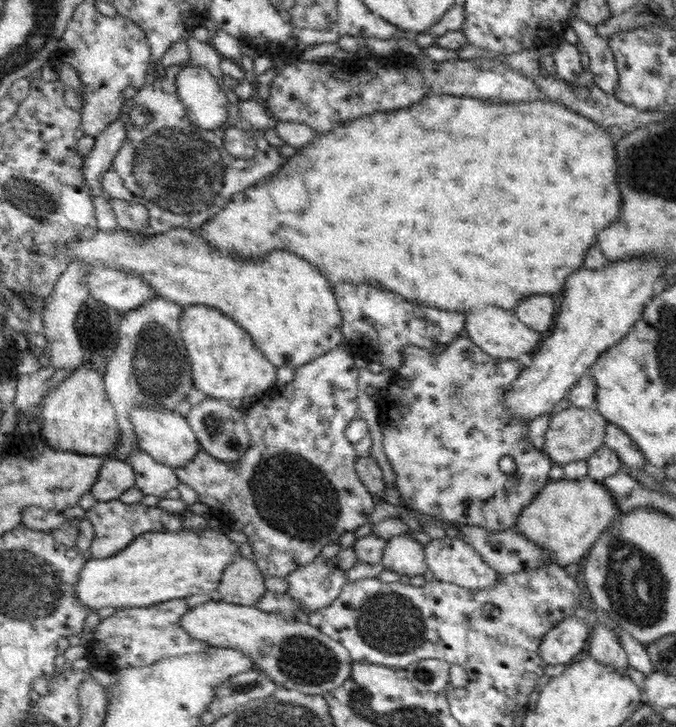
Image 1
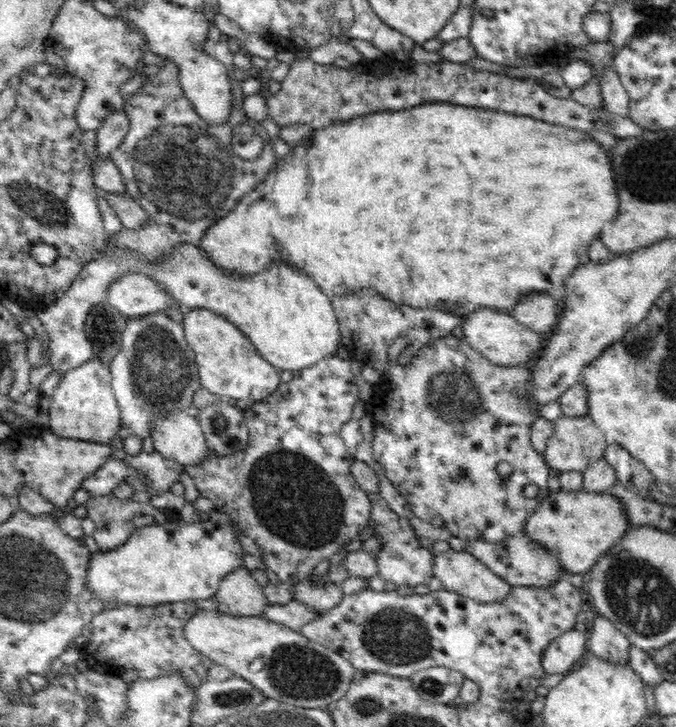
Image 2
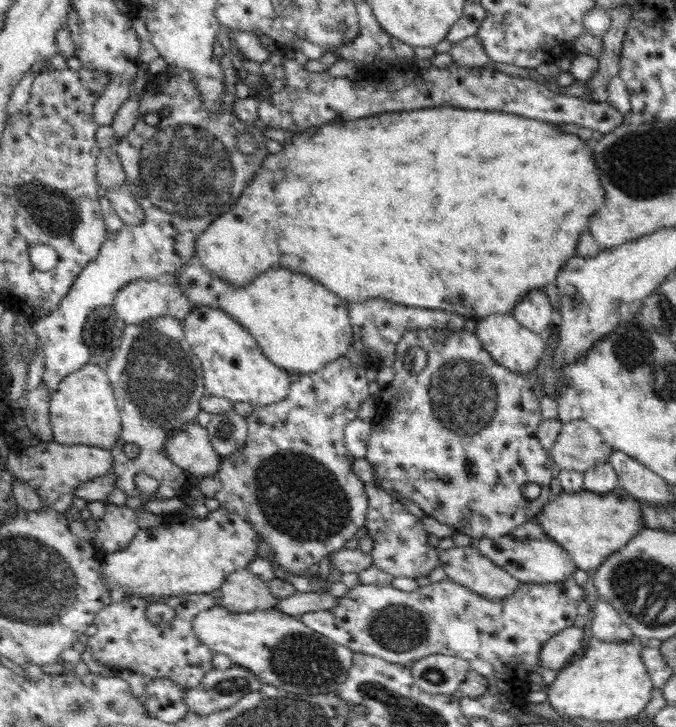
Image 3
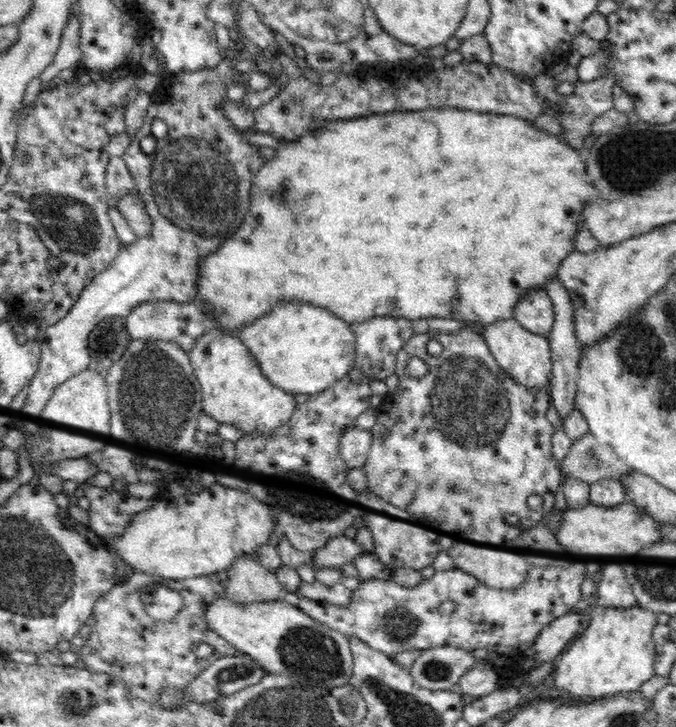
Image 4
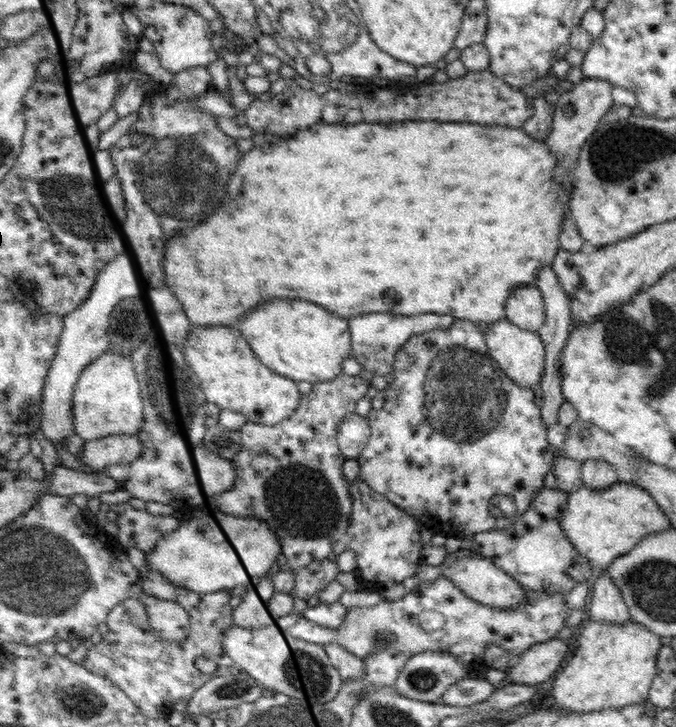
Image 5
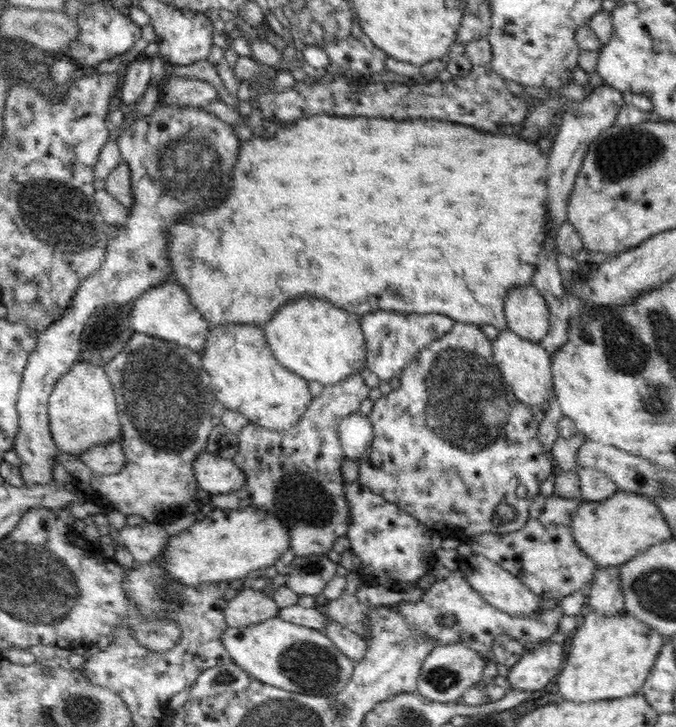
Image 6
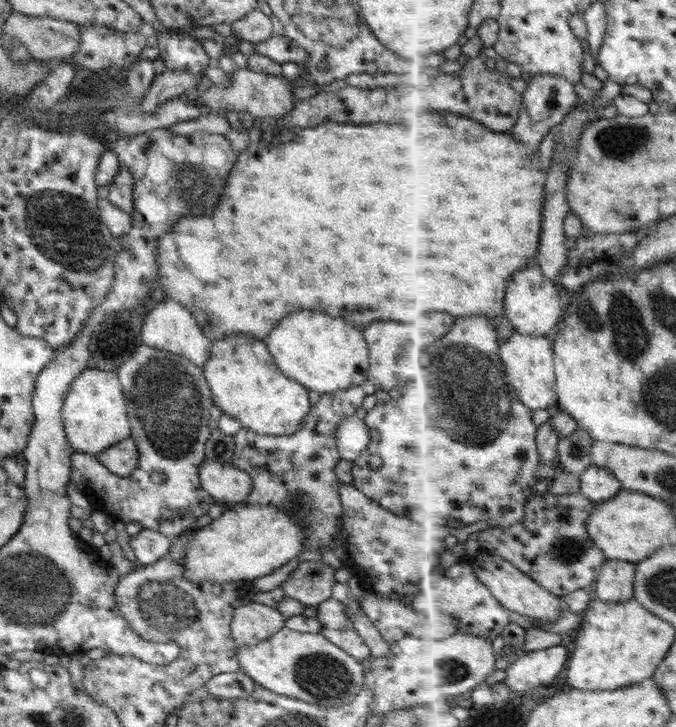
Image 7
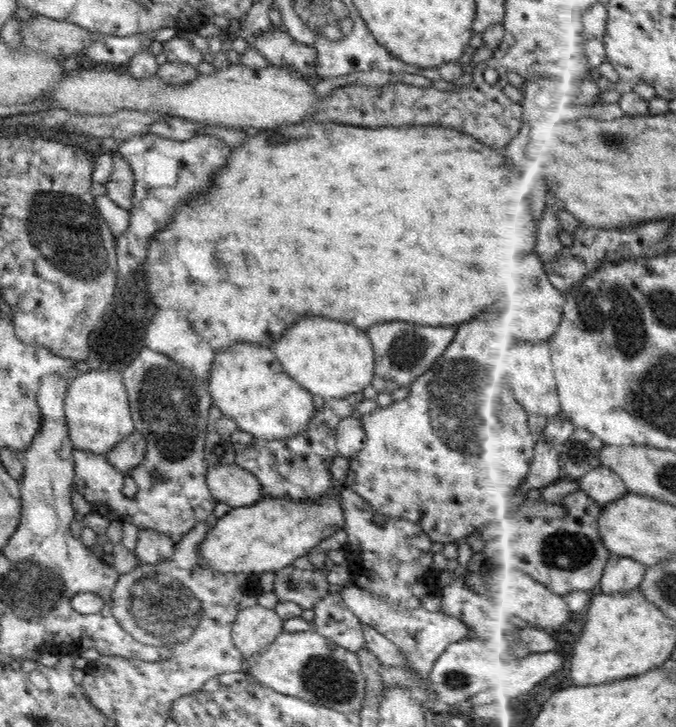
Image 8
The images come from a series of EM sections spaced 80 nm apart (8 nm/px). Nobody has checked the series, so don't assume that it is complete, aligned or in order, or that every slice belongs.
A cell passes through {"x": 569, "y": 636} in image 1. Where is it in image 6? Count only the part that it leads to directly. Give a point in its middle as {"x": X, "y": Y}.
{"x": 535, "y": 670}

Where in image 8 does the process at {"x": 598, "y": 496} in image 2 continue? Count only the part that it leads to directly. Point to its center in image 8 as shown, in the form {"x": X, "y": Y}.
{"x": 637, "y": 527}

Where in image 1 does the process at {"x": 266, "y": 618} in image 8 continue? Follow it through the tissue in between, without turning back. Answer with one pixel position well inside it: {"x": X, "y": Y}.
{"x": 244, "y": 584}

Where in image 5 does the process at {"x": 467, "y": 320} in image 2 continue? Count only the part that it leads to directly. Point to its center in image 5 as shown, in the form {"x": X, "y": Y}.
{"x": 522, "y": 353}

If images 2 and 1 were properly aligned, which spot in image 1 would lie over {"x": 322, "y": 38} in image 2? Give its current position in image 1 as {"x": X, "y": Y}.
{"x": 312, "y": 39}

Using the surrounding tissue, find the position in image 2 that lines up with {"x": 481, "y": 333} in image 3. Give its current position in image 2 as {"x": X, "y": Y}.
{"x": 474, "y": 335}

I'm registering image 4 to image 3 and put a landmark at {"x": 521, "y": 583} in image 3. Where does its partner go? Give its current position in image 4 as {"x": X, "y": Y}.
{"x": 527, "y": 563}

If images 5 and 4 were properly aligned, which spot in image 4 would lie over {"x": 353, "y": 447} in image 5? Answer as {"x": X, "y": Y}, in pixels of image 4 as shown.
{"x": 354, "y": 458}

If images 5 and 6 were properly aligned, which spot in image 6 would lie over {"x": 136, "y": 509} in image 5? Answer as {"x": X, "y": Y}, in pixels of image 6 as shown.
{"x": 118, "y": 519}

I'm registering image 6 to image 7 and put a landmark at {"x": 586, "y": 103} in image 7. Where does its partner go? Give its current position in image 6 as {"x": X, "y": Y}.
{"x": 589, "y": 113}

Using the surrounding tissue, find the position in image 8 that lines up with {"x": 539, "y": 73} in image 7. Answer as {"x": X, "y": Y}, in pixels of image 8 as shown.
{"x": 539, "y": 84}

